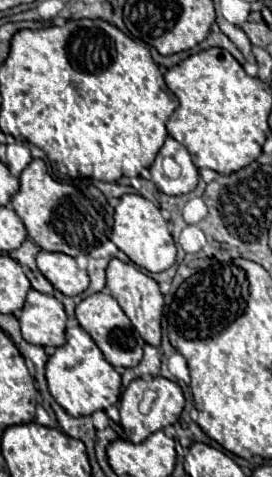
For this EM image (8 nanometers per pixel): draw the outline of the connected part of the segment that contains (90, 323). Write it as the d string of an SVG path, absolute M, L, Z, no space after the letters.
M99 291L93 293L89 297L85 297L77 307L75 307L75 317L79 321L79 325L91 335L91 339L97 343L97 347L101 349L101 353L105 355L105 359L115 367L115 369L127 369L127 367L135 367L141 357L143 357L143 337L137 333L137 329L131 325L129 317L123 313L123 309L119 307L119 303L107 293L107 291Z

